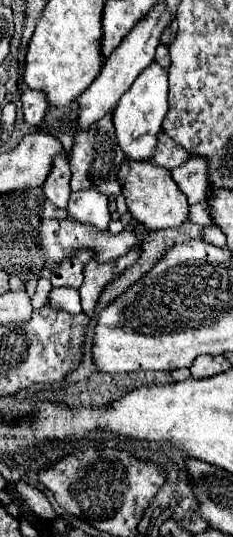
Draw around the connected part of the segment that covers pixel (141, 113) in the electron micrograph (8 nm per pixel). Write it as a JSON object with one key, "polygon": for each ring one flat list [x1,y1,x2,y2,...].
{"polygon":[[151,63,131,85,131,89,121,97,119,105,113,111,115,137,129,161,149,161,157,149,157,135,167,113,167,71,157,63]]}

